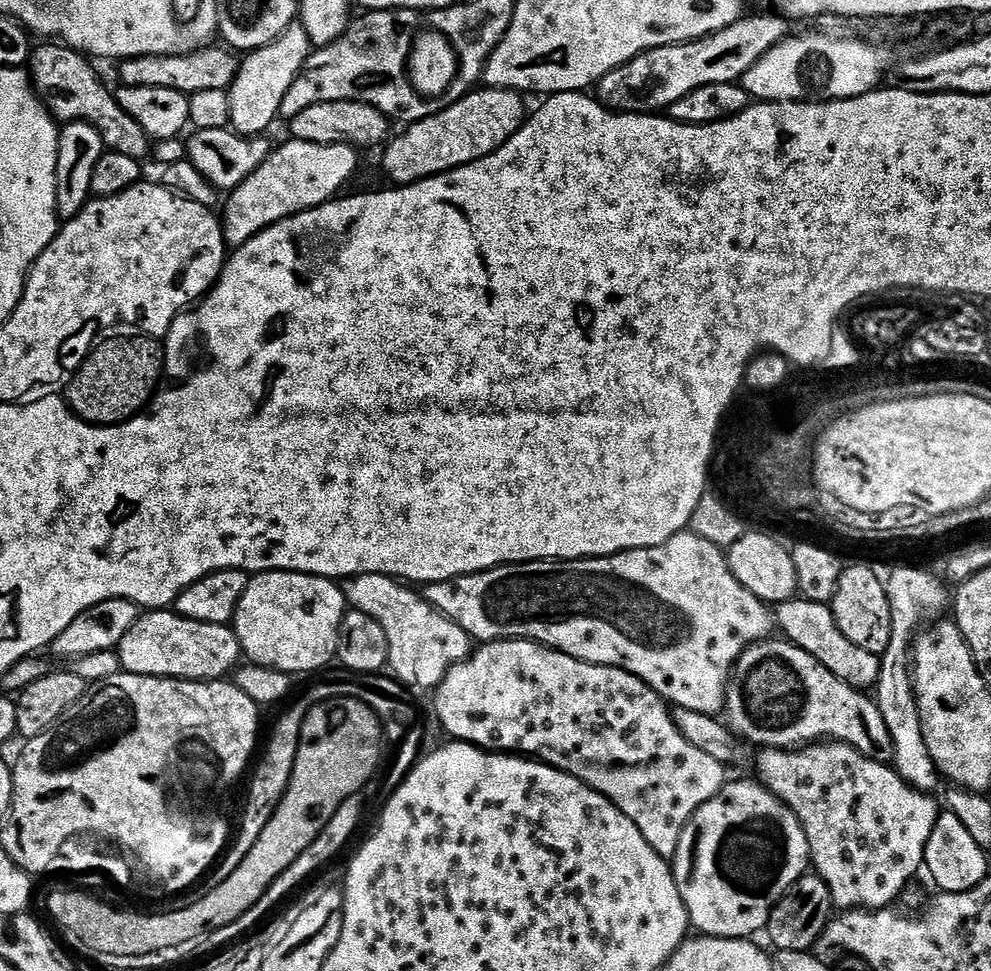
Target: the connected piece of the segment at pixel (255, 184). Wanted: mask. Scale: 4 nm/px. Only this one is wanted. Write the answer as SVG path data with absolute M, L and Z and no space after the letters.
M289 139L287 143L281 148L279 146L273 147L266 162L262 162L262 166L258 166L258 170L254 170L254 174L250 174L250 178L246 178L246 182L242 182L237 188L231 189L229 196L232 197L229 200L227 197L222 208L224 238L229 245L242 245L262 230L266 230L286 218L337 199L345 191L343 188L347 186L348 179L355 174L356 167L360 164L359 158L356 157L359 156L357 149L345 144L315 144L314 142L302 142L294 139Z

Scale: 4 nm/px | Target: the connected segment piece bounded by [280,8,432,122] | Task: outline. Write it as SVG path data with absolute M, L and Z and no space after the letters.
M399 8L393 12L365 11L360 14L357 20L355 17L349 23L348 29L334 43L317 47L309 55L304 68L298 74L298 78L294 78L294 86L290 86L290 90L286 90L286 98L282 98L280 116L285 121L290 122L298 114L302 114L302 110L307 110L310 106L349 100L378 110L392 122L396 122L396 120L411 122L422 118L430 118L432 115L426 112L426 108L408 90L406 64L408 64L410 26L414 26L414 38L418 38L418 34L430 36L430 12L415 12L414 10Z

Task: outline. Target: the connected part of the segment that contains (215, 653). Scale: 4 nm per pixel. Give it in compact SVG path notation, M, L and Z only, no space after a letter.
M148 610L115 649L119 667L139 676L170 676L181 680L222 680L235 673L242 660L235 628L226 624L183 620L175 610Z

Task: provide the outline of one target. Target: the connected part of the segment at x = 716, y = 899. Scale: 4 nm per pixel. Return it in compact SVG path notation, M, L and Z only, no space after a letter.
M755 779L752 780L736 780L733 784L732 781L725 783L723 790L717 796L710 798L710 802L706 802L701 806L688 819L687 826L684 827L682 834L678 838L678 850L670 860L672 873L678 882L678 894L682 894L682 902L688 911L688 923L697 933L705 936L721 936L727 940L742 940L755 937L755 932L763 933L768 926L770 910L774 910L778 898L782 898L782 894L786 894L786 890L790 890L790 886L794 886L794 882L798 882L798 878L805 876L810 868L808 839L796 816L793 815L792 811L773 792L769 792L763 784L757 782Z

